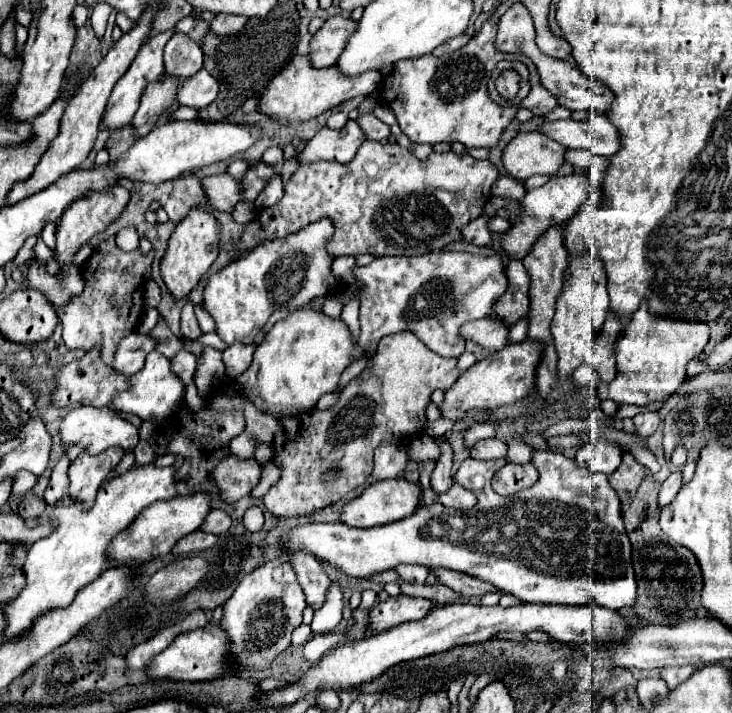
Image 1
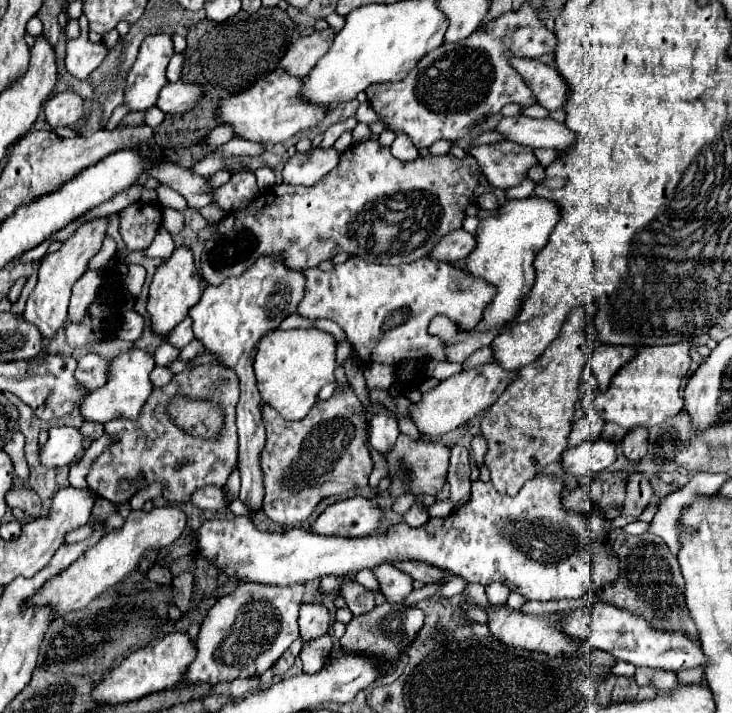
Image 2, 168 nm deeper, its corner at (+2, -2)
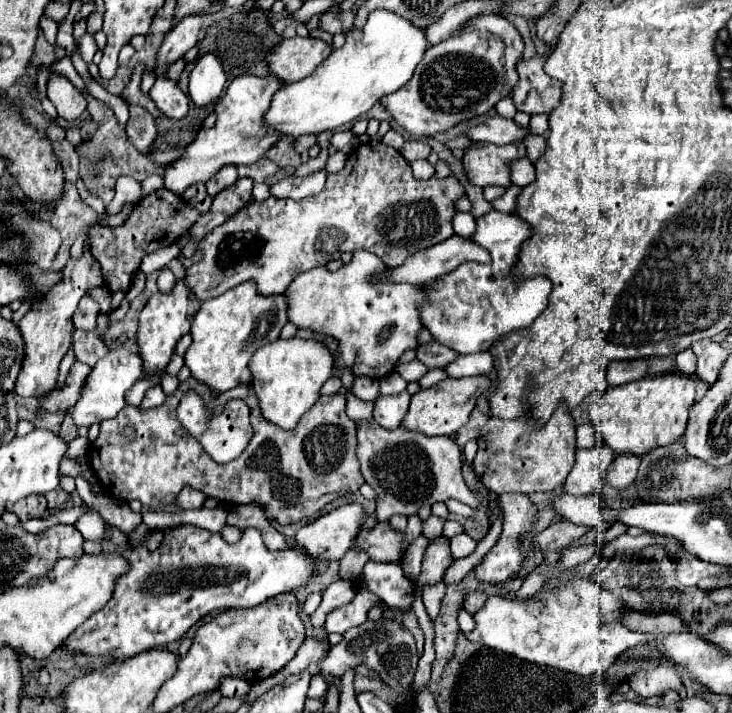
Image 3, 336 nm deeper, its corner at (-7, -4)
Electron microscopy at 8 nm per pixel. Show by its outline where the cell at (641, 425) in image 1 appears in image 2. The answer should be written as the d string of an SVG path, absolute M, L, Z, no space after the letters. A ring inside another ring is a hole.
M634 429L622 439L622 451L630 463L640 461L646 455L648 449L648 431L646 429Z

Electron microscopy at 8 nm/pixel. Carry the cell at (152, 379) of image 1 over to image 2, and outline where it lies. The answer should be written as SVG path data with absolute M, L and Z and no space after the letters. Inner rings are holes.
M130 349L128 353L120 353L114 359L110 359L106 385L88 393L86 401L82 401L82 405L80 405L82 419L96 421L96 423L106 423L106 421L118 419L118 417L136 419L142 411L142 405L146 403L146 399L152 393L152 383L148 377L152 369L154 369L154 359L150 353L146 353L142 349Z

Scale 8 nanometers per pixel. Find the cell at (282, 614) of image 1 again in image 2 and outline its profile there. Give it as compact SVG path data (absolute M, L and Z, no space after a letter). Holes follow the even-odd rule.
M240 583L236 591L218 599L206 613L200 631L194 639L196 659L184 673L184 683L208 683L234 681L246 677L260 677L270 669L282 653L298 637L298 609L304 595L304 585L254 585Z

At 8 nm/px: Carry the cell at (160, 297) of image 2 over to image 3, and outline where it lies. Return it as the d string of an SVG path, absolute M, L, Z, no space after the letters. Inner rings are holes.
M177 279L175 287L171 293L155 293L149 297L145 309L139 315L139 329L137 329L137 345L139 345L139 355L145 361L145 373L157 373L165 371L171 355L175 353L177 341L189 333L191 329L191 319L199 311L201 301L189 291L185 279Z

